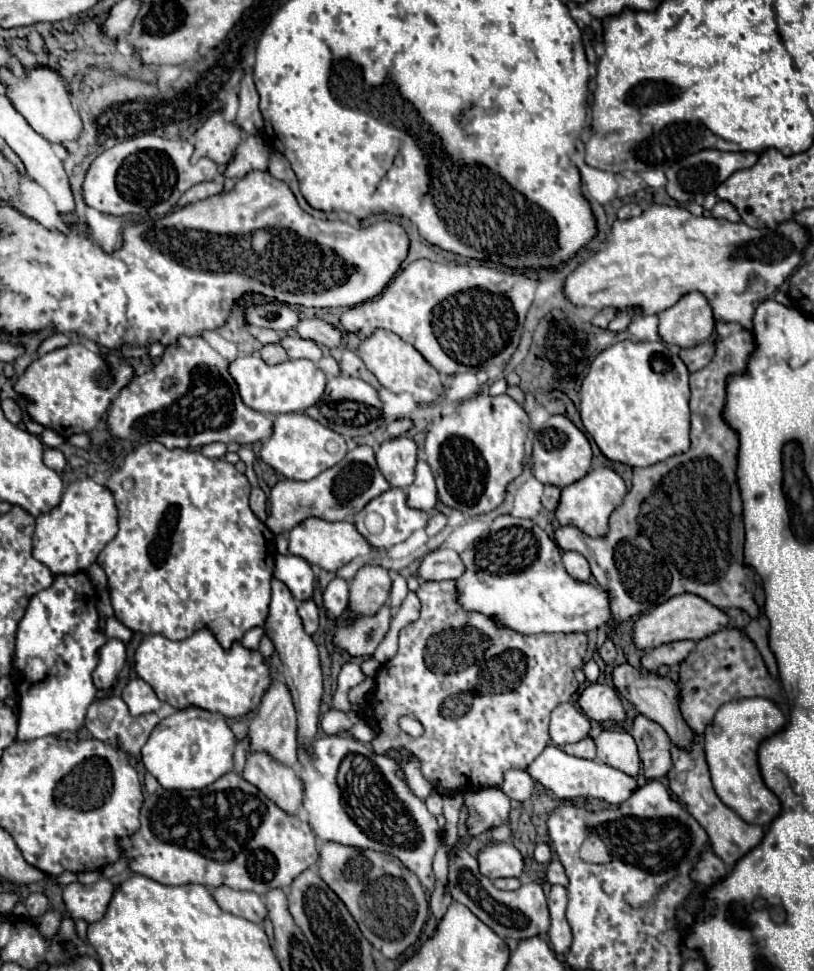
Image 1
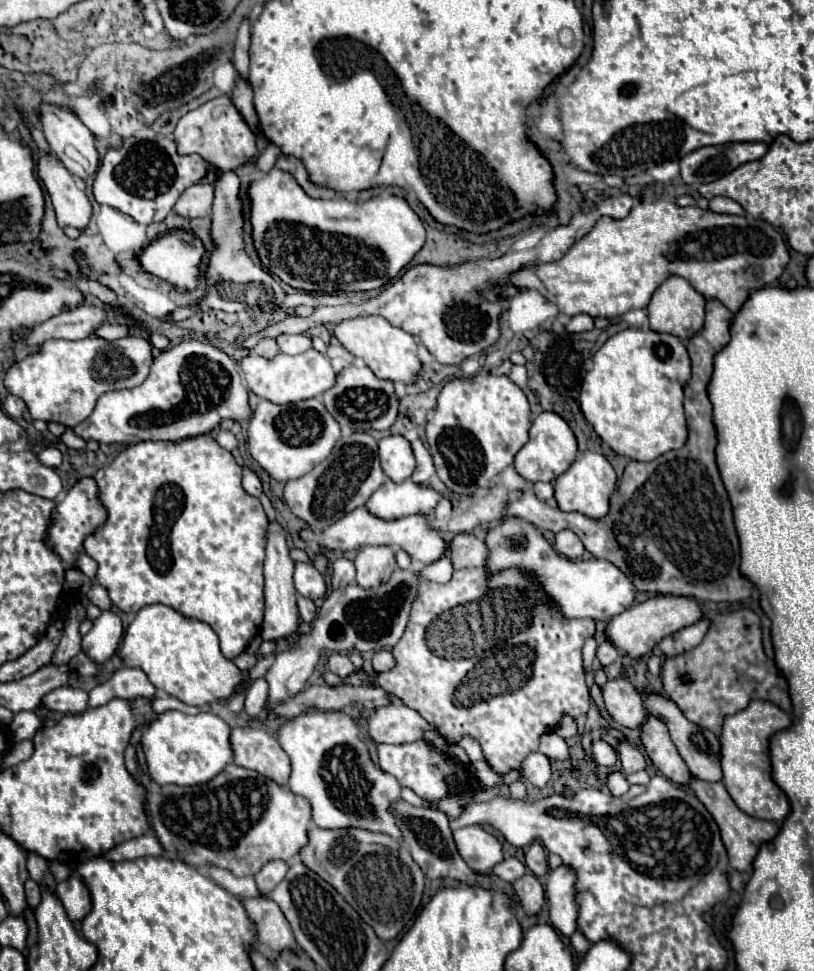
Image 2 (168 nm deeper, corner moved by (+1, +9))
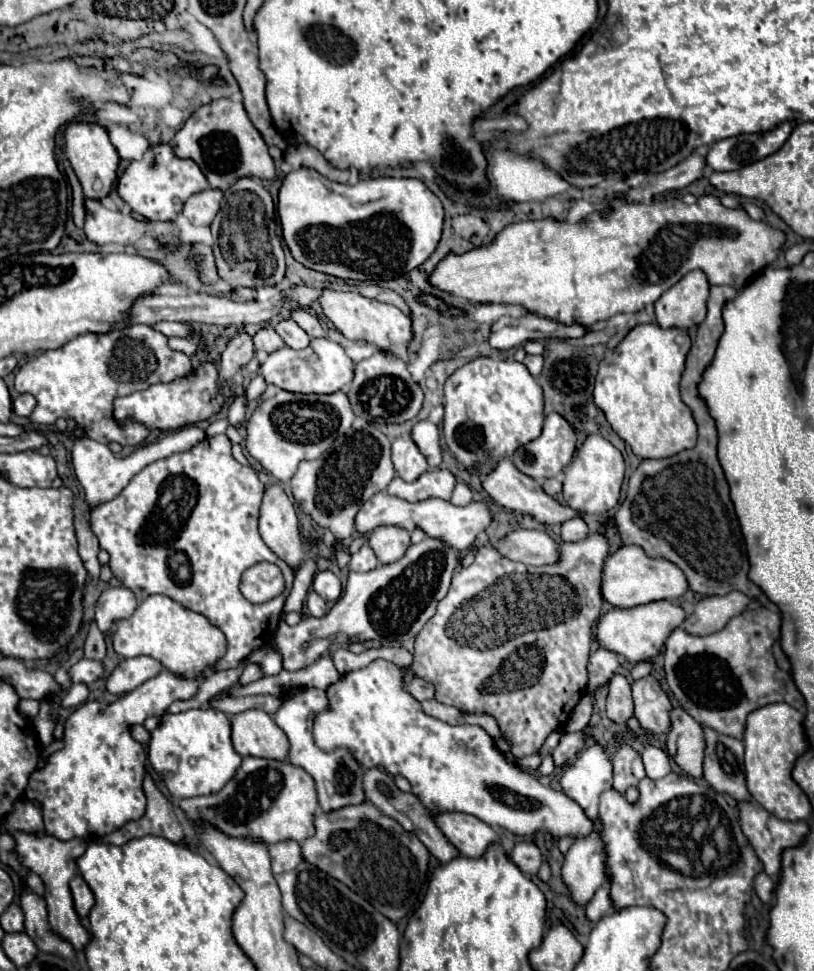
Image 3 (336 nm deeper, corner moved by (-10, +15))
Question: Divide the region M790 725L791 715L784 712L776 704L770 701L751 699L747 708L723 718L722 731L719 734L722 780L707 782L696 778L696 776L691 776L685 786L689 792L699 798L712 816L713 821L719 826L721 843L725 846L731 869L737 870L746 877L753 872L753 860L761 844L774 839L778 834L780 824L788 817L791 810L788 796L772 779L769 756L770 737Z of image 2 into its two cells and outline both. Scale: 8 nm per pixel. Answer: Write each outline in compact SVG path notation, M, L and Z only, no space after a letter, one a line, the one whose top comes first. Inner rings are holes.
M751 699L747 708L723 718L722 731L719 734L721 781L732 801L748 816L781 824L790 813L788 796L772 779L769 756L770 737L790 725L789 713L773 702L758 699Z
M691 776L685 787L696 798L699 798L712 816L713 821L719 826L721 843L725 846L731 869L737 870L746 877L751 875L751 872L753 872L753 860L756 857L756 853L758 853L758 849L760 849L762 843L767 843L774 839L778 834L780 824L748 816L732 801L722 781L707 782L696 778L696 776Z

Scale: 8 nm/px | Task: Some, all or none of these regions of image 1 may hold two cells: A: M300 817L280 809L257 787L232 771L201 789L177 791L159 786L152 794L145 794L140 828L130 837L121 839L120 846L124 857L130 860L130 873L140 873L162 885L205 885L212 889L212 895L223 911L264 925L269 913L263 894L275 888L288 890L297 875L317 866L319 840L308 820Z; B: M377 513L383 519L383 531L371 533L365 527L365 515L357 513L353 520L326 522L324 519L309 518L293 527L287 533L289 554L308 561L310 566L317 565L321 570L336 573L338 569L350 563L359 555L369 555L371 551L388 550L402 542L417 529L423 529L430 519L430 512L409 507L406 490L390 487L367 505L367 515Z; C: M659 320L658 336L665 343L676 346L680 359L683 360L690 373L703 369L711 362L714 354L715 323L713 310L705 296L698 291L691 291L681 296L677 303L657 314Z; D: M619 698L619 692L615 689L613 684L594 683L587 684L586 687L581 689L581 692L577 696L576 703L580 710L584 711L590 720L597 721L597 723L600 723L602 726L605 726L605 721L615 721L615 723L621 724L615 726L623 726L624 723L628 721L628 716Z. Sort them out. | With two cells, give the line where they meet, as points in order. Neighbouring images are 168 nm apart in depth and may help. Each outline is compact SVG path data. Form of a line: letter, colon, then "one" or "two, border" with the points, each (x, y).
A: two, border (212, 889), (224, 884), (236, 889), (252, 890), (261, 896)
B: two, border (353, 520), (358, 531), (374, 548)
C: two, border (712, 339), (704, 340), (692, 347), (679, 349)
D: one

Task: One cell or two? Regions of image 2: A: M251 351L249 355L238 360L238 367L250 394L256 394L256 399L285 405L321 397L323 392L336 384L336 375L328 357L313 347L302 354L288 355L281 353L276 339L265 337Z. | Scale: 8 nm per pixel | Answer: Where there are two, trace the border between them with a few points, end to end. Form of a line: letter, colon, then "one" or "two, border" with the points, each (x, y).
A: two, border (252, 352), (267, 358), (280, 353)

